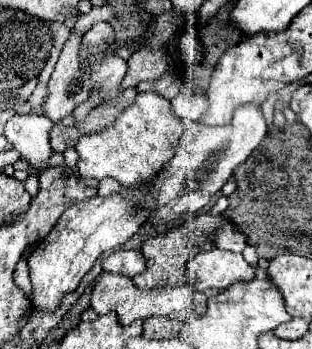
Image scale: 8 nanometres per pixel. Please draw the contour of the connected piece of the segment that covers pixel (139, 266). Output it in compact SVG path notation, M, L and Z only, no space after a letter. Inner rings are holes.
M117 250L111 252L103 262L101 262L105 272L117 272L133 278L135 274L145 270L145 258L139 250Z

